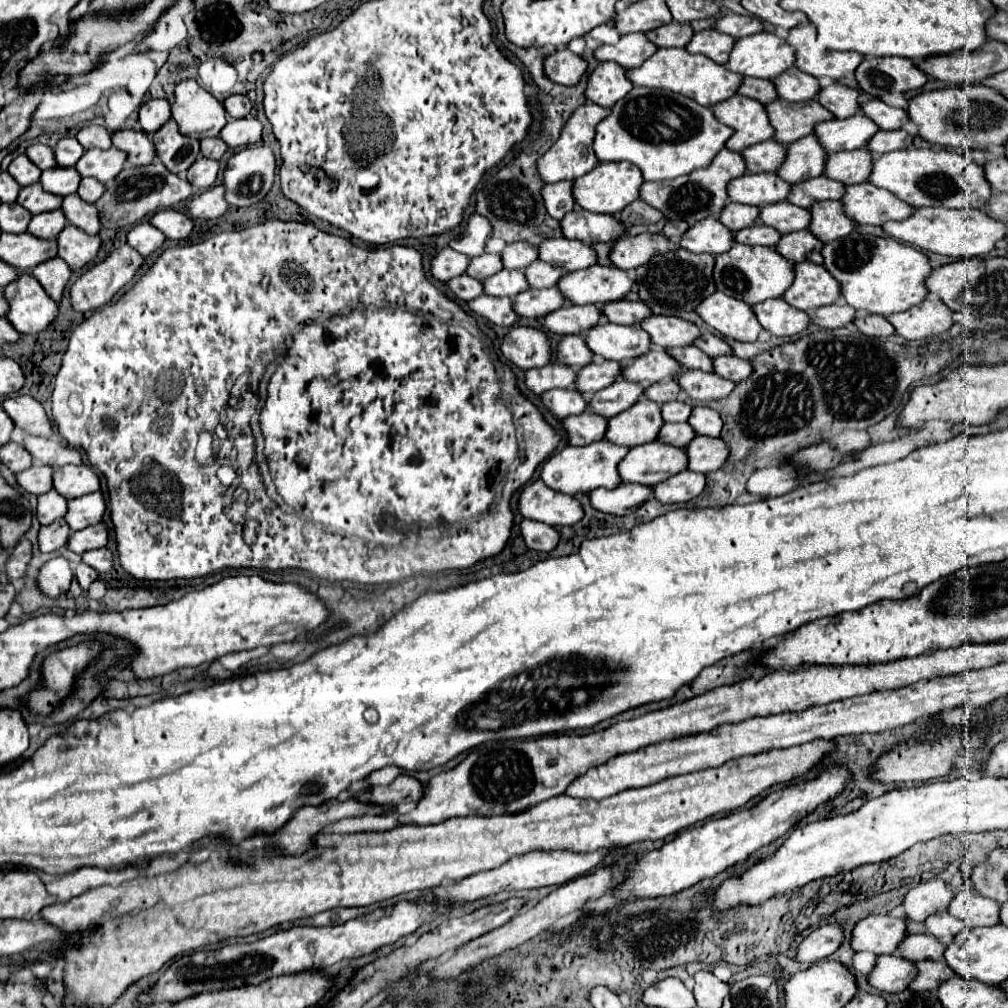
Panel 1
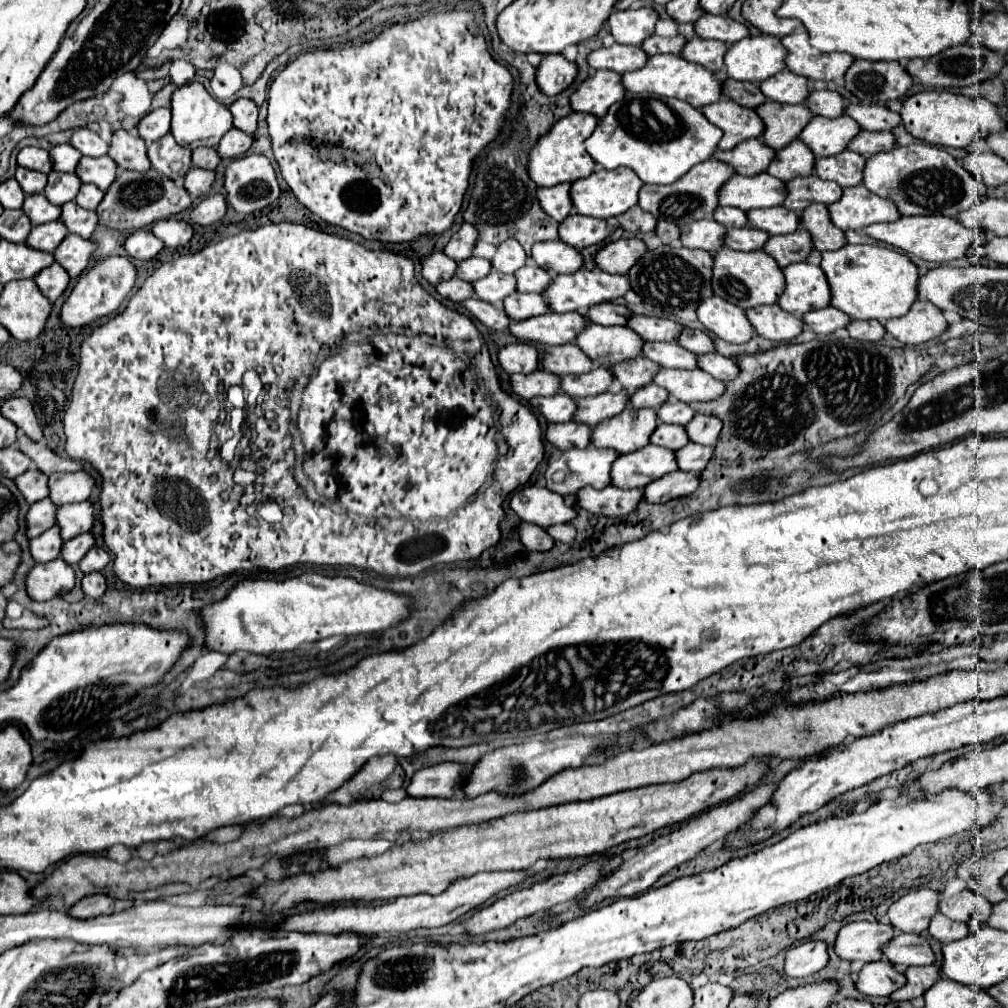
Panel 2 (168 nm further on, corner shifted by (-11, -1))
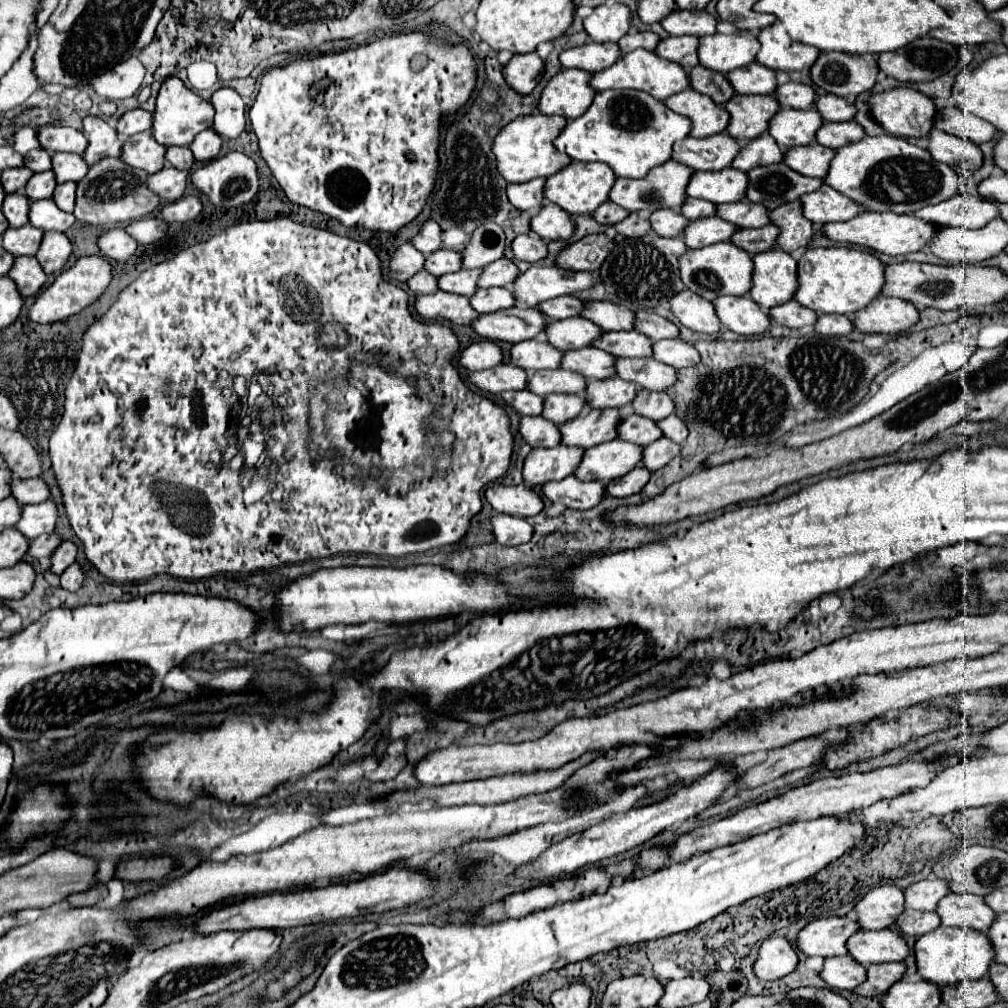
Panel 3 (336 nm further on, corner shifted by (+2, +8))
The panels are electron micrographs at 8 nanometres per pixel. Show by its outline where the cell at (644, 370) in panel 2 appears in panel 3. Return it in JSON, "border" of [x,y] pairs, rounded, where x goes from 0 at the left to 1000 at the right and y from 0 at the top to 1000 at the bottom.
{"border":[[[578,344],[578,346],[566,346],[559,350],[557,366],[576,370],[580,376],[602,376],[610,370],[606,366],[608,354],[604,350],[598,350],[590,344]]]}

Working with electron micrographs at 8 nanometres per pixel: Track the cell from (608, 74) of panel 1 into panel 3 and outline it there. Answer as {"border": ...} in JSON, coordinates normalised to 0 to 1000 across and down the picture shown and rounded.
{"border":[[[557,68],[539,88],[537,98],[535,98],[535,112],[539,114],[557,114],[563,120],[572,118],[580,112],[582,104],[586,104],[586,96],[590,94],[588,88],[584,86],[584,78],[586,72],[582,70],[574,70],[574,68]]]}

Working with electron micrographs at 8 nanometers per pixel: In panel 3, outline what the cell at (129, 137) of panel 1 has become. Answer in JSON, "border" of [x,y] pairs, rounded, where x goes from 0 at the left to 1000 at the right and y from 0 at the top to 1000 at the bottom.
{"border":[[[84,116],[82,118],[82,130],[86,134],[86,148],[82,152],[82,158],[86,164],[92,164],[94,160],[100,160],[102,156],[118,156],[118,148],[122,146],[120,138],[116,136],[114,128],[106,124],[98,116]]]}

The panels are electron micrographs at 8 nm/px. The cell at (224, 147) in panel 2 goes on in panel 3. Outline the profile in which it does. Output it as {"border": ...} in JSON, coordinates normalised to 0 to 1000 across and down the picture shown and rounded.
{"border":[[[203,128],[201,132],[197,132],[191,142],[188,144],[188,148],[191,150],[193,160],[197,162],[207,162],[209,158],[215,156],[217,148],[219,148],[221,138],[215,132],[209,132],[209,128]]]}

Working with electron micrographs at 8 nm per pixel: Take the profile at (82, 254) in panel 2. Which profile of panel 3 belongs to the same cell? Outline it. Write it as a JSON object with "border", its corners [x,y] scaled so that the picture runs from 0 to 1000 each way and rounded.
{"border":[[[45,231],[35,255],[41,261],[43,269],[51,273],[63,267],[68,253],[70,253],[70,241],[63,231]]]}

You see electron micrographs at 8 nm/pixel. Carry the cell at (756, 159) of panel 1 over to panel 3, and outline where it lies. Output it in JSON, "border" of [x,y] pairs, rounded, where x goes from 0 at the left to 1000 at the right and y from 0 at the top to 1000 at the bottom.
{"border":[[[711,132],[697,138],[680,136],[668,144],[666,158],[689,170],[713,170],[725,164],[733,148],[733,142],[721,132]]]}

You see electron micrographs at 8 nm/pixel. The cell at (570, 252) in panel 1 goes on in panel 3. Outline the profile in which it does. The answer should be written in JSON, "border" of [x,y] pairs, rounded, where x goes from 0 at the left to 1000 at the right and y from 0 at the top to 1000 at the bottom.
{"border":[[[527,231],[511,235],[511,239],[507,241],[507,249],[513,259],[525,259],[525,261],[531,261],[543,253],[541,239]]]}

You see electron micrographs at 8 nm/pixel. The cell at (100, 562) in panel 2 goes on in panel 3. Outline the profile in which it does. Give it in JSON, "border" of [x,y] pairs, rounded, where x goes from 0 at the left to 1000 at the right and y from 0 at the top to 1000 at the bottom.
{"border":[[[63,537],[51,551],[49,566],[53,566],[55,570],[61,570],[70,559],[74,559],[74,551],[76,551],[76,543],[70,537]]]}

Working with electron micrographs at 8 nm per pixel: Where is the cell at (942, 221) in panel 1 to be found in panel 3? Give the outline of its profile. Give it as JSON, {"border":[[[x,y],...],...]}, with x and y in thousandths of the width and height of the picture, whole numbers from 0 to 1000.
{"border":[[[858,209],[858,211],[852,211],[850,215],[846,215],[842,219],[836,219],[836,221],[820,221],[820,223],[816,223],[814,229],[824,239],[860,245],[868,251],[878,251],[878,253],[900,253],[900,251],[918,247],[920,239],[928,233],[928,223],[924,223],[920,219],[912,219],[906,213],[860,211]]]}

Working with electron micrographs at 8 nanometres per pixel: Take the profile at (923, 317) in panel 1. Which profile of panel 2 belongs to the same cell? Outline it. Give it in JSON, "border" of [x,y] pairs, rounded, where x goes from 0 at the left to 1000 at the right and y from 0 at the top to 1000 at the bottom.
{"border":[[[911,298],[899,313],[881,317],[877,325],[895,341],[915,341],[931,335],[940,325],[940,319],[925,300]]]}

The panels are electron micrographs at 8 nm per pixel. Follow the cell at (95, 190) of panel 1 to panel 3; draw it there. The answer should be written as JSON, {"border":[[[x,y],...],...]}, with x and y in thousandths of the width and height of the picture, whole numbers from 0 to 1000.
{"border":[[[63,182],[55,186],[53,191],[53,199],[61,209],[72,211],[72,203],[74,203],[74,182]]]}

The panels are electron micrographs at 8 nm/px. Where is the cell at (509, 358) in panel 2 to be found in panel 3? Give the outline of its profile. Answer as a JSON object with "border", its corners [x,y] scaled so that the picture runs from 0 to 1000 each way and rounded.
{"border":[[[473,338],[453,352],[453,362],[463,368],[479,368],[499,358],[497,346],[489,338]]]}

